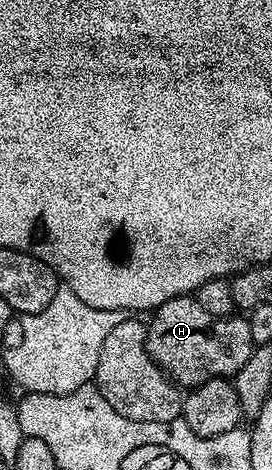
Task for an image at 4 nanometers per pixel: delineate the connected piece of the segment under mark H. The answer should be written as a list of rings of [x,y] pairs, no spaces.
[[[177,295],[172,301],[164,301],[164,305],[160,305],[153,312],[152,318],[154,320],[149,320],[146,329],[146,351],[162,368],[166,378],[182,389],[193,389],[213,379],[230,379],[243,367],[244,361],[248,361],[256,346],[245,317],[217,319],[204,313],[197,298],[190,295]]]

